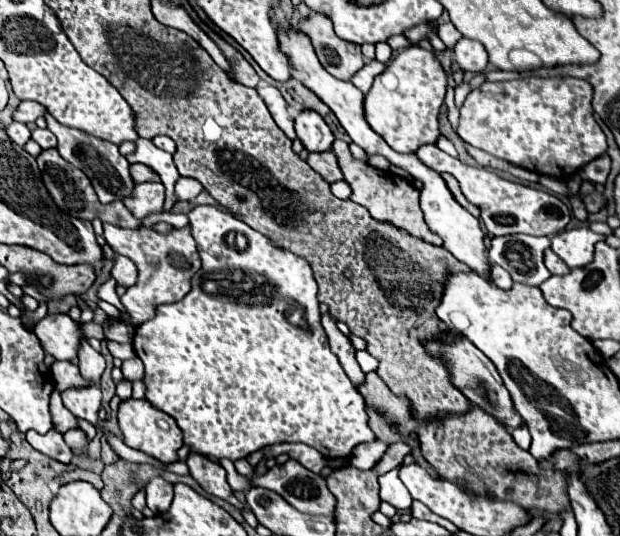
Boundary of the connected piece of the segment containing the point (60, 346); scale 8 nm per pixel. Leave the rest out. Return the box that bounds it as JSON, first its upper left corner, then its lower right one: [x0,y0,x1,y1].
[34,314,104,360]

